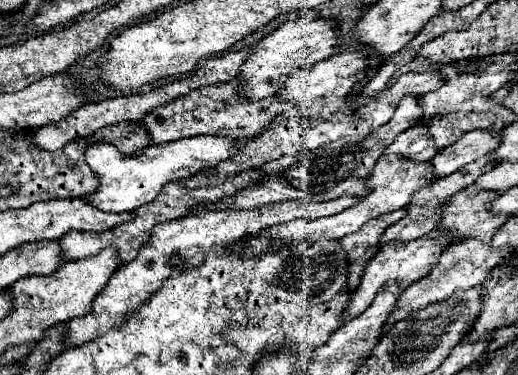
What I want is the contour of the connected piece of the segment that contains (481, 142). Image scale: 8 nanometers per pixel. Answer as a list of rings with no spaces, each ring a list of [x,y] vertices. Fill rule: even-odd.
[[[477,129],[477,131],[465,133],[459,141],[441,149],[431,159],[431,165],[439,177],[445,177],[445,175],[451,175],[453,171],[457,171],[459,167],[463,167],[471,161],[477,161],[479,157],[491,153],[499,145],[501,145],[501,131]]]

